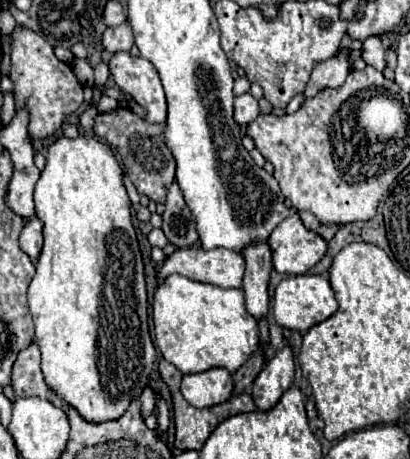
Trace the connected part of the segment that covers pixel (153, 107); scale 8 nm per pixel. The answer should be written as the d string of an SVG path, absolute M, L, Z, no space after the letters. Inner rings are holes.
M116 52L110 60L110 72L118 88L146 110L148 122L166 122L164 88L156 68L148 60L134 58L128 52Z

